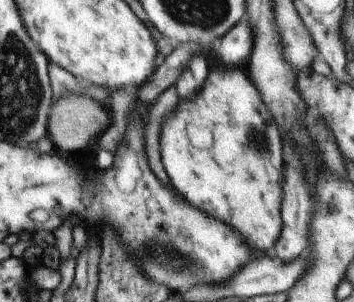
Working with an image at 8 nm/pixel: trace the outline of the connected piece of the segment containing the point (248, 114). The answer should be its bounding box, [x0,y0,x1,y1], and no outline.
[160,67,281,251]

